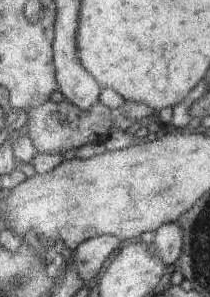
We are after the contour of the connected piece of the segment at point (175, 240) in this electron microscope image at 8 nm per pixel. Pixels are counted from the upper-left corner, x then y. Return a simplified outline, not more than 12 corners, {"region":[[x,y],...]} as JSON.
{"region":[[176,222],[155,231],[150,249],[160,263],[176,266],[182,229]]}

